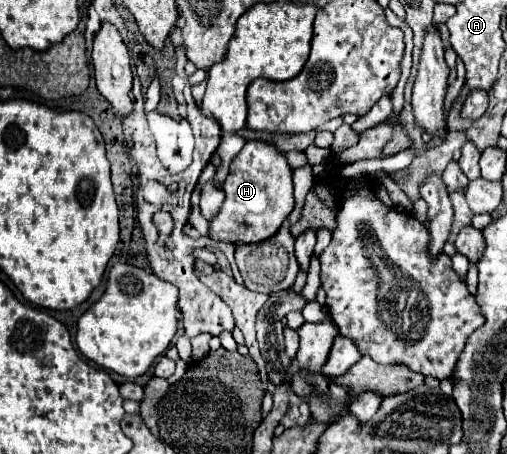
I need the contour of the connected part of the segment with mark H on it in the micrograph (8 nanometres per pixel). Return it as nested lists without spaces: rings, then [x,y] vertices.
[[[248,141],[242,151],[232,159],[230,173],[222,185],[226,195],[218,215],[210,219],[208,237],[234,245],[264,241],[280,229],[284,219],[294,209],[294,189],[290,165],[284,153],[264,141]]]

